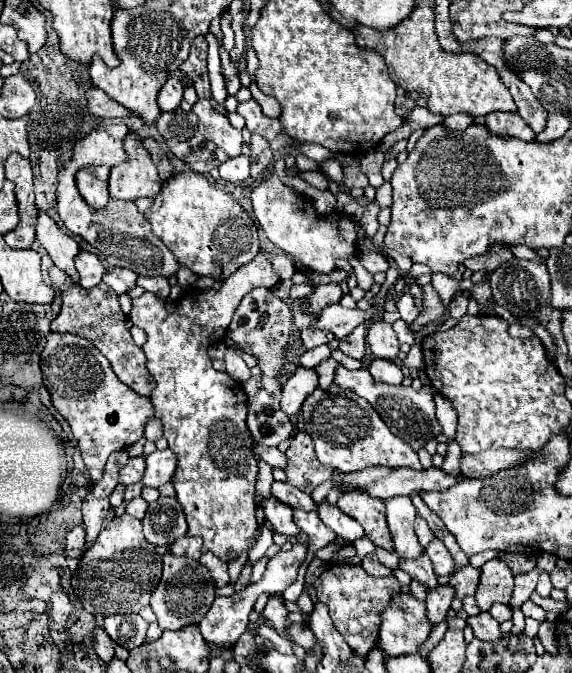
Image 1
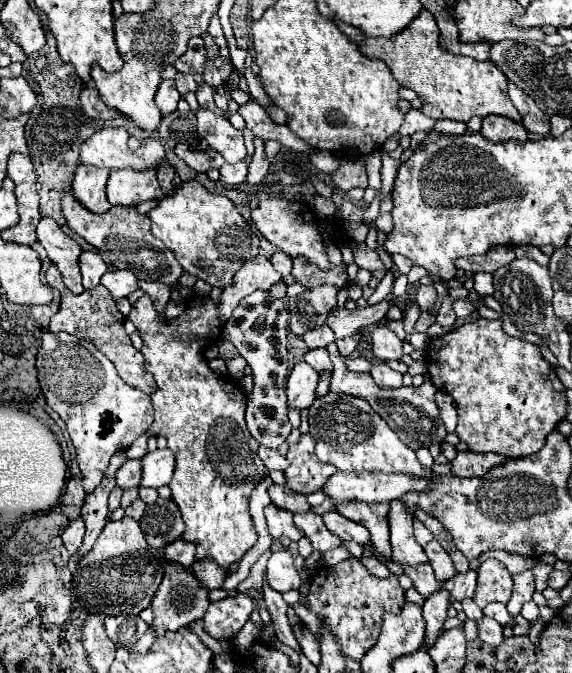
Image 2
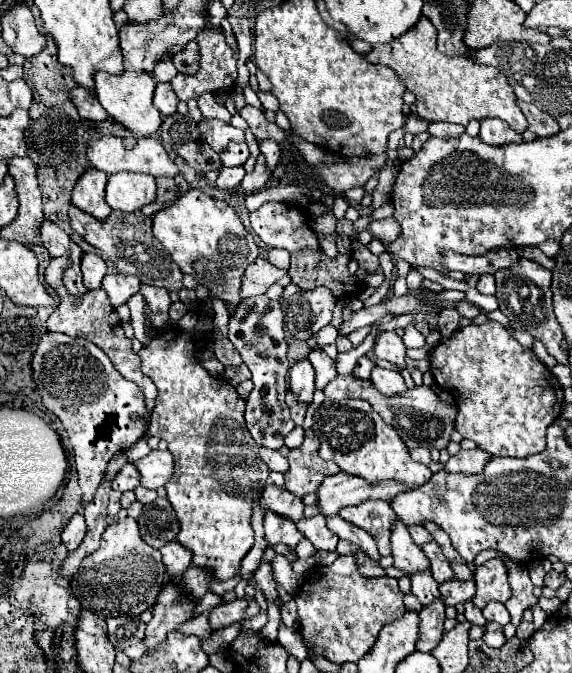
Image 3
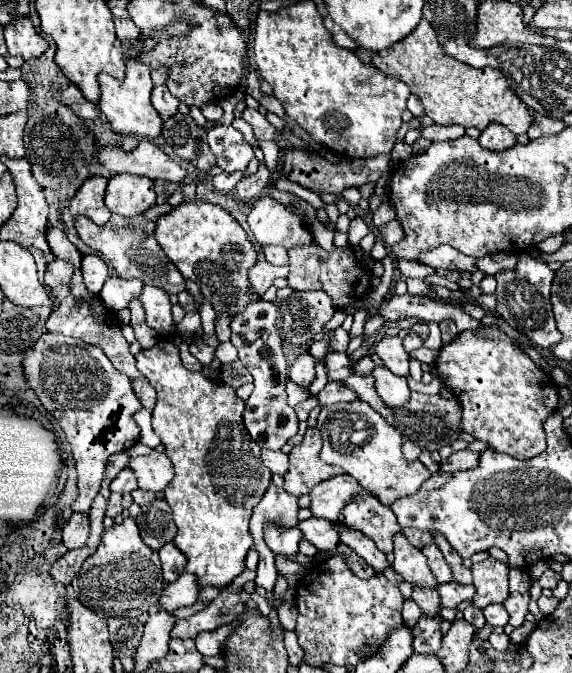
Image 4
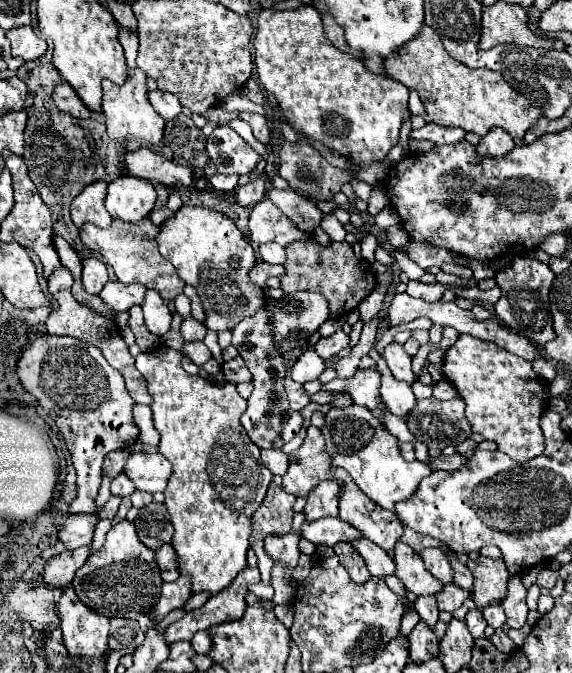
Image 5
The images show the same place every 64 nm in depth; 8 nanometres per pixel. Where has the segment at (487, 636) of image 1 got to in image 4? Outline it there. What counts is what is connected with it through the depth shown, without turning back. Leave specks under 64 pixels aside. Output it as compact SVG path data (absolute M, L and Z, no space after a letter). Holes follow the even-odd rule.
M494 628L494 632L490 634L490 644L496 648L496 650L506 650L510 646L510 638L504 634L502 628Z

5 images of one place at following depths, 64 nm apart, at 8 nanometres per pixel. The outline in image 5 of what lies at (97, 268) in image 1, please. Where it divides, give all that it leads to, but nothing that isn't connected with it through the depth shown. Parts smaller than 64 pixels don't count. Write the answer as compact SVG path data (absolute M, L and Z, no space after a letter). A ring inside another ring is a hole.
M86 258L82 260L82 284L88 294L100 294L104 284L108 282L106 266L98 258Z

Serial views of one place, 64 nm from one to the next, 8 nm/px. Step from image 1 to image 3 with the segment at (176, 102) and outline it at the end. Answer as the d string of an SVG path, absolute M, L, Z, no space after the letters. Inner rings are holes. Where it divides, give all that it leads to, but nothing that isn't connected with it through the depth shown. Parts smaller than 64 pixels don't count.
M158 84L156 92L154 92L154 106L160 110L160 114L162 116L174 114L176 104L178 104L178 98L176 98L174 90L170 88L170 84Z

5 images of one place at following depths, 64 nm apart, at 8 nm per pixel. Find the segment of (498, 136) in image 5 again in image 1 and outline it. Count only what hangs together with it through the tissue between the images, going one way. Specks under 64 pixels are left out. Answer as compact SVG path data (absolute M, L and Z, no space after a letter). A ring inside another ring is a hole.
M492 112L486 116L484 126L488 126L488 132L494 136L512 136L512 138L520 138L526 142L534 140L534 132L528 128L528 124L518 114Z

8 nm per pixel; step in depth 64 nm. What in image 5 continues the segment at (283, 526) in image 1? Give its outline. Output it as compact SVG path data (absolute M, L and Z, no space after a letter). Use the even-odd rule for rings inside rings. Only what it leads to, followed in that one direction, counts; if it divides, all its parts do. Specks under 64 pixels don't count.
M300 534L268 536L268 538L264 540L264 550L266 550L266 554L268 554L274 562L286 564L286 572L284 572L284 578L286 578L286 580L290 580L292 570L296 568L298 558L300 558L298 540L300 540Z

